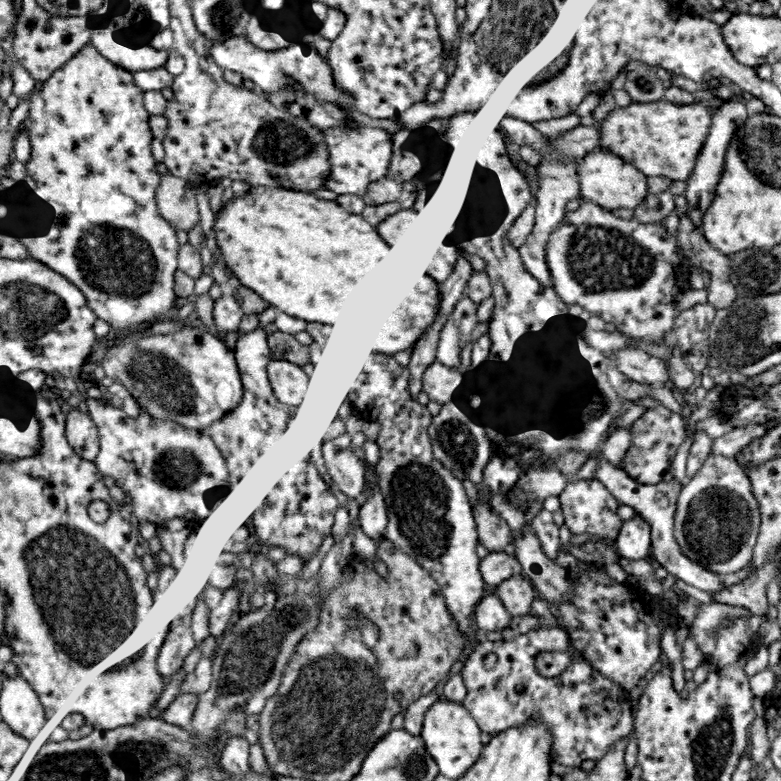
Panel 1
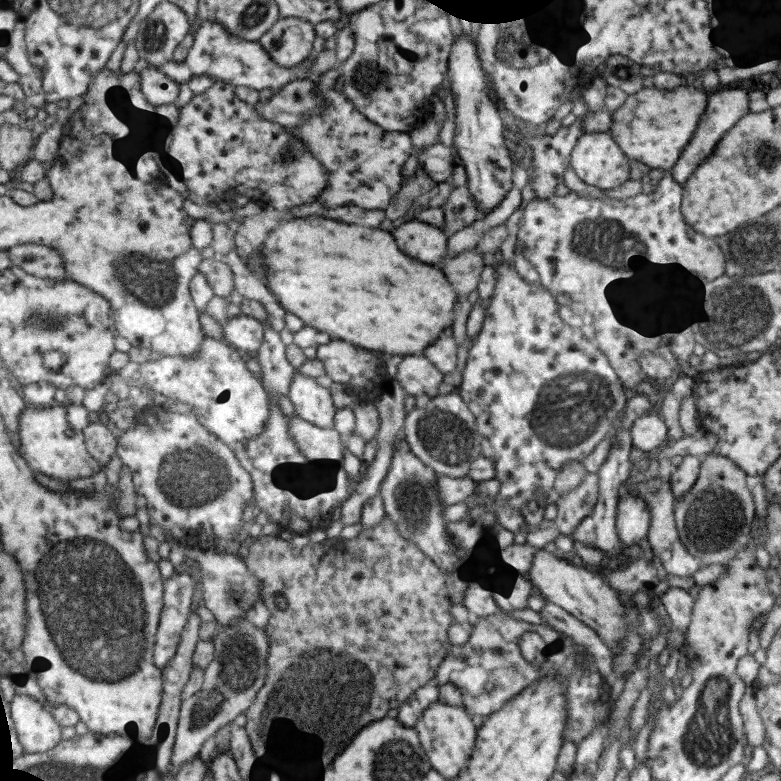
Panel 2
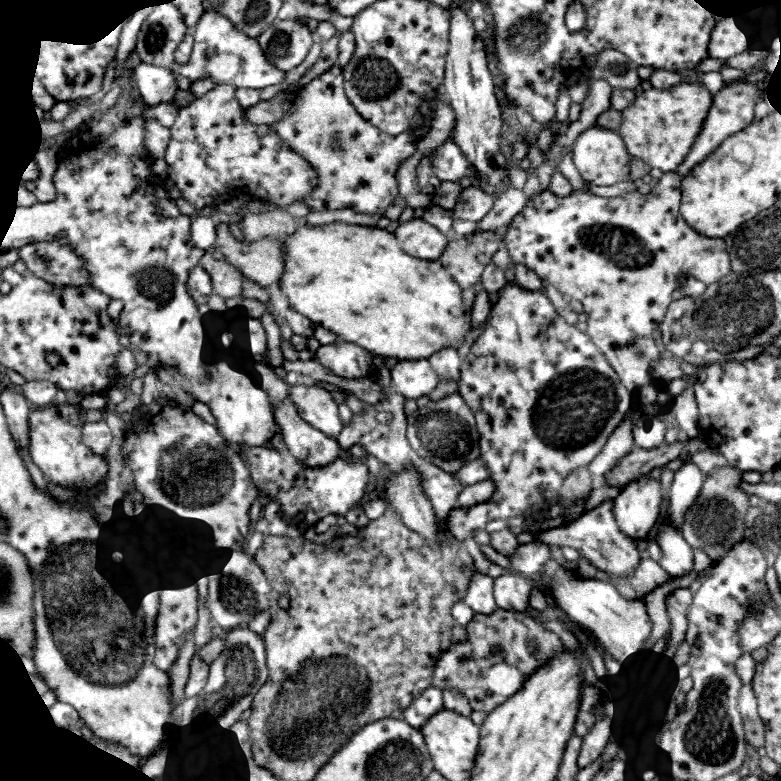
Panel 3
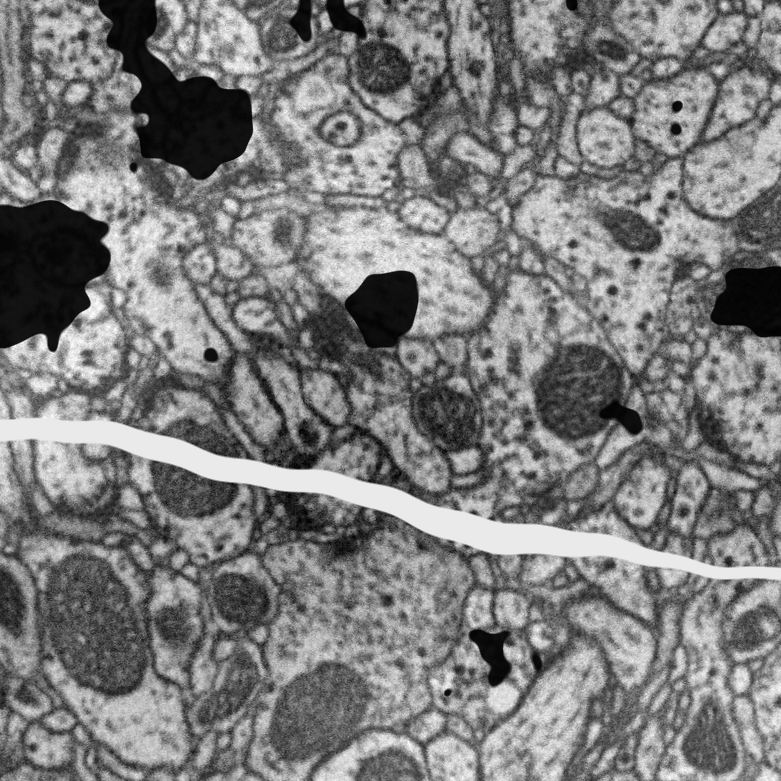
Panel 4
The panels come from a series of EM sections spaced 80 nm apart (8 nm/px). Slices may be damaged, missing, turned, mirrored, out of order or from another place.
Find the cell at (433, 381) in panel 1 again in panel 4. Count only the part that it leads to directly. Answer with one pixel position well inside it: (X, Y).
(418, 357)

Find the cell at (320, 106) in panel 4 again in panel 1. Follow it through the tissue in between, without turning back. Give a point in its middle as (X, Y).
(360, 154)

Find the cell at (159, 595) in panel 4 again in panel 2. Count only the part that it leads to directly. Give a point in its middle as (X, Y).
(177, 591)

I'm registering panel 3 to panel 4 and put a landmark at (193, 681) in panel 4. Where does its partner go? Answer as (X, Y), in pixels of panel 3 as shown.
(193, 678)

